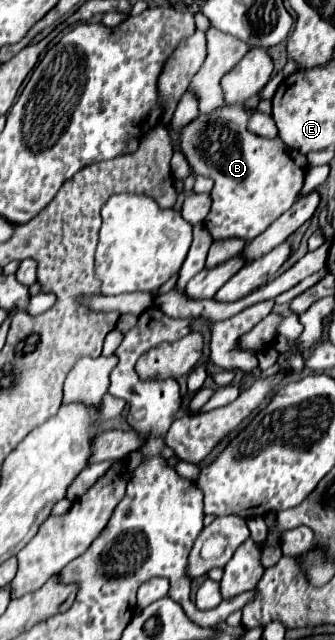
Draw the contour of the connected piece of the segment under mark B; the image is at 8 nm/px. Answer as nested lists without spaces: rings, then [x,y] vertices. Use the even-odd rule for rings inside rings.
[[[226,104],[212,114],[200,114],[176,130],[178,150],[188,160],[192,172],[214,180],[212,208],[204,226],[214,240],[220,241],[213,241],[209,249],[208,269],[240,254],[246,242],[256,238],[266,226],[282,216],[298,200],[304,182],[306,156],[284,146],[280,140],[268,140],[250,132],[250,114],[252,112],[244,104]],[[238,238],[244,238],[246,242]]]

